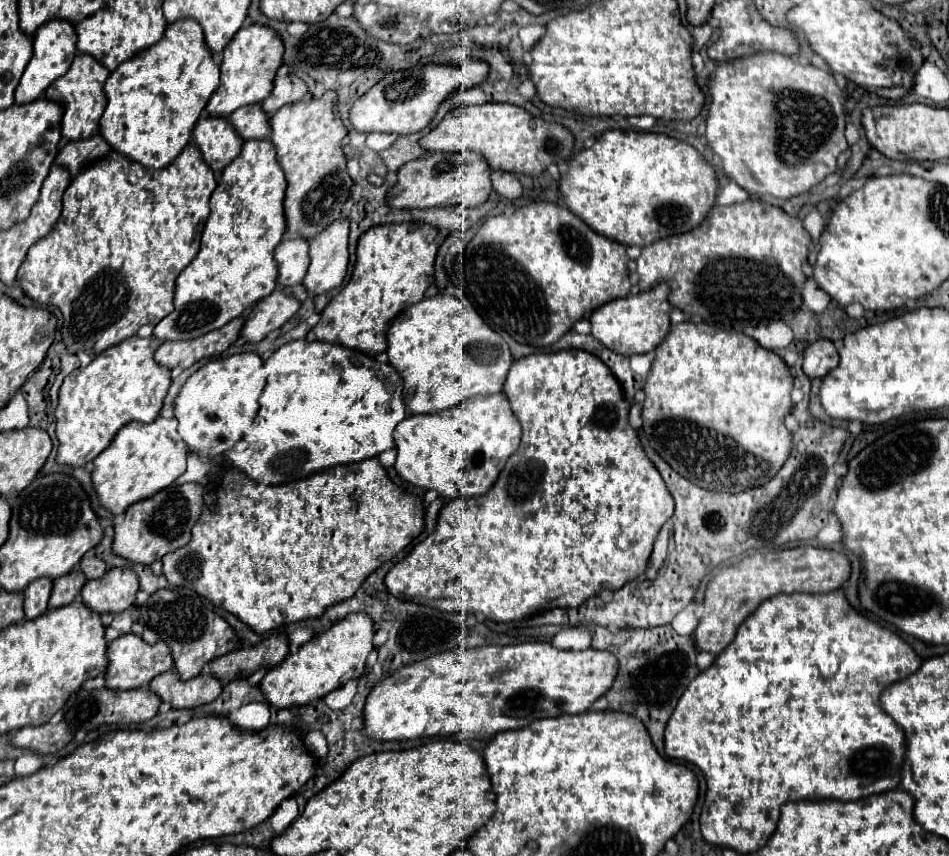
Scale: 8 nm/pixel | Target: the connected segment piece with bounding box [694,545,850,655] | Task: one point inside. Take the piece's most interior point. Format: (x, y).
(734, 592)

